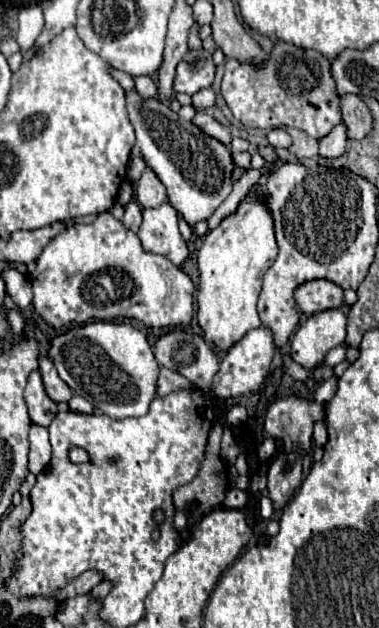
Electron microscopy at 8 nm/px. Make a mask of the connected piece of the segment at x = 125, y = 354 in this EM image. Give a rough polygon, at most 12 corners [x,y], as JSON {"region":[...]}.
{"region":[[130,324],[52,340],[60,378],[114,420],[144,416],[160,364]]}

